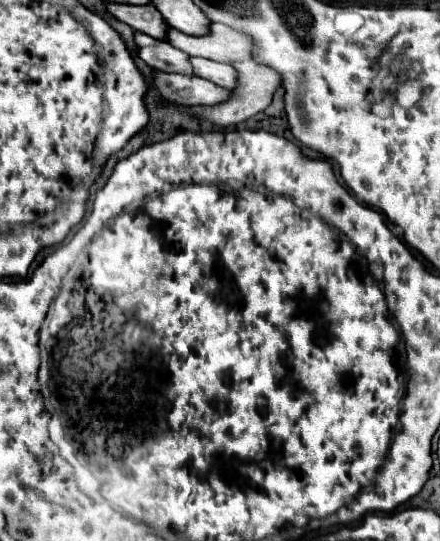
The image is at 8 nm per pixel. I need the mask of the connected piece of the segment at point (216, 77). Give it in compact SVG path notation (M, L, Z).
M190 57L190 63L192 63L192 73L196 77L208 79L208 81L216 83L218 87L224 87L224 89L236 87L236 71L232 65L208 61L202 57Z

